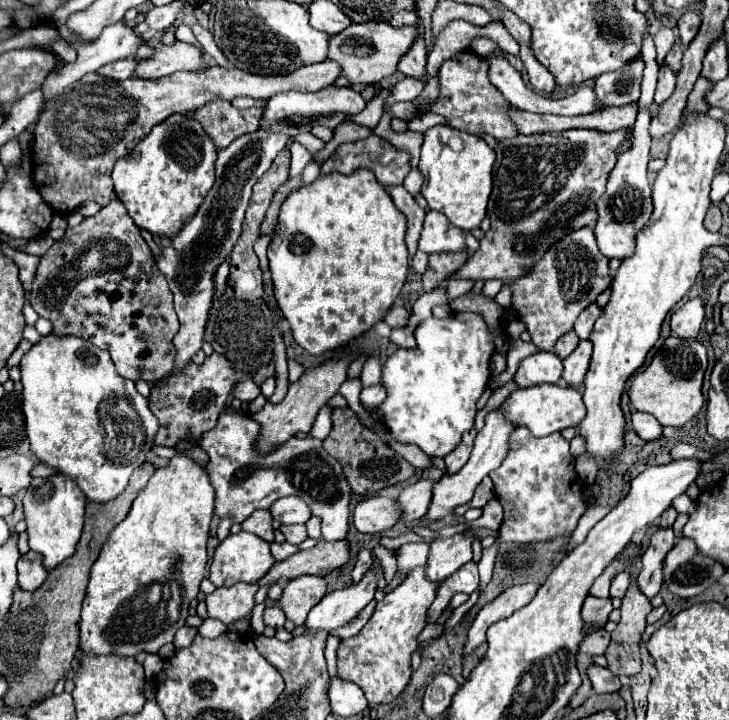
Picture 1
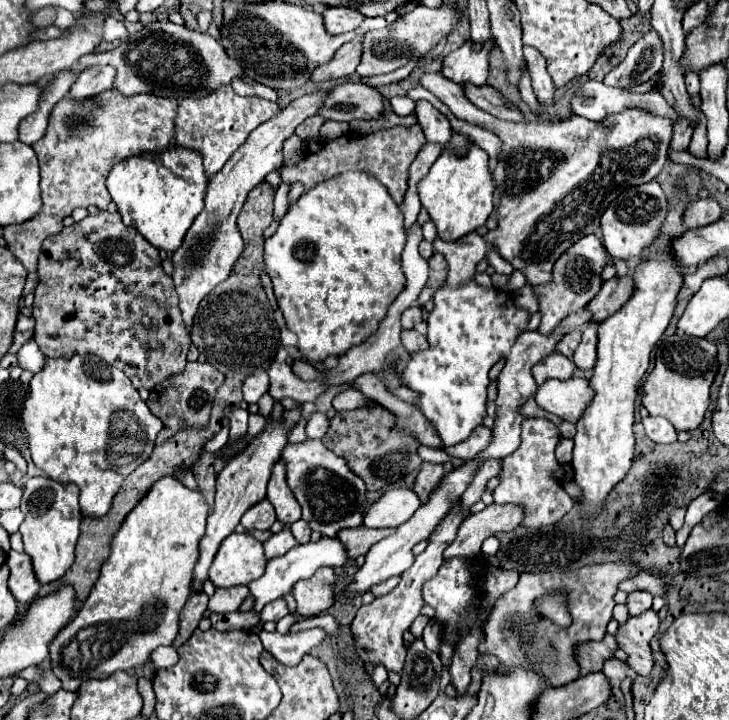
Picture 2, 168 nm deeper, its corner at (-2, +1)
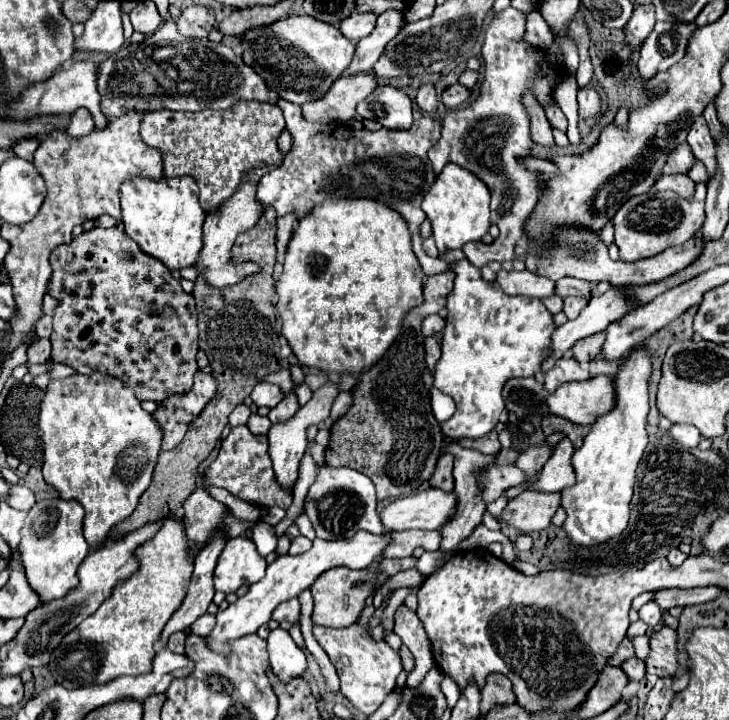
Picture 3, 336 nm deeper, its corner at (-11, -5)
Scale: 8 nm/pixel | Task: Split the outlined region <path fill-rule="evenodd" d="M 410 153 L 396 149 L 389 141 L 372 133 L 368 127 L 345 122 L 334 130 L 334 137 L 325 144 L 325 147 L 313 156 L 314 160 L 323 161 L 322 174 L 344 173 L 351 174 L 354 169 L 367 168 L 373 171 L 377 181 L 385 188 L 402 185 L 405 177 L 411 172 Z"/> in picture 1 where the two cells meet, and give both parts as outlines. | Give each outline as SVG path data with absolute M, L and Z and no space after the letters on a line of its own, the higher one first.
M352 122L342 123L334 130L334 137L325 144L323 149L313 156L313 159L324 161L330 157L342 143L363 140L371 134L372 129L368 129L368 127L362 127Z
M371 134L369 137L354 142L345 142L337 147L330 157L323 161L322 174L344 173L351 174L354 169L367 168L373 171L377 181L382 183L385 188L388 186L402 185L405 177L411 172L410 153L405 150L396 149L389 141L381 139L376 134Z

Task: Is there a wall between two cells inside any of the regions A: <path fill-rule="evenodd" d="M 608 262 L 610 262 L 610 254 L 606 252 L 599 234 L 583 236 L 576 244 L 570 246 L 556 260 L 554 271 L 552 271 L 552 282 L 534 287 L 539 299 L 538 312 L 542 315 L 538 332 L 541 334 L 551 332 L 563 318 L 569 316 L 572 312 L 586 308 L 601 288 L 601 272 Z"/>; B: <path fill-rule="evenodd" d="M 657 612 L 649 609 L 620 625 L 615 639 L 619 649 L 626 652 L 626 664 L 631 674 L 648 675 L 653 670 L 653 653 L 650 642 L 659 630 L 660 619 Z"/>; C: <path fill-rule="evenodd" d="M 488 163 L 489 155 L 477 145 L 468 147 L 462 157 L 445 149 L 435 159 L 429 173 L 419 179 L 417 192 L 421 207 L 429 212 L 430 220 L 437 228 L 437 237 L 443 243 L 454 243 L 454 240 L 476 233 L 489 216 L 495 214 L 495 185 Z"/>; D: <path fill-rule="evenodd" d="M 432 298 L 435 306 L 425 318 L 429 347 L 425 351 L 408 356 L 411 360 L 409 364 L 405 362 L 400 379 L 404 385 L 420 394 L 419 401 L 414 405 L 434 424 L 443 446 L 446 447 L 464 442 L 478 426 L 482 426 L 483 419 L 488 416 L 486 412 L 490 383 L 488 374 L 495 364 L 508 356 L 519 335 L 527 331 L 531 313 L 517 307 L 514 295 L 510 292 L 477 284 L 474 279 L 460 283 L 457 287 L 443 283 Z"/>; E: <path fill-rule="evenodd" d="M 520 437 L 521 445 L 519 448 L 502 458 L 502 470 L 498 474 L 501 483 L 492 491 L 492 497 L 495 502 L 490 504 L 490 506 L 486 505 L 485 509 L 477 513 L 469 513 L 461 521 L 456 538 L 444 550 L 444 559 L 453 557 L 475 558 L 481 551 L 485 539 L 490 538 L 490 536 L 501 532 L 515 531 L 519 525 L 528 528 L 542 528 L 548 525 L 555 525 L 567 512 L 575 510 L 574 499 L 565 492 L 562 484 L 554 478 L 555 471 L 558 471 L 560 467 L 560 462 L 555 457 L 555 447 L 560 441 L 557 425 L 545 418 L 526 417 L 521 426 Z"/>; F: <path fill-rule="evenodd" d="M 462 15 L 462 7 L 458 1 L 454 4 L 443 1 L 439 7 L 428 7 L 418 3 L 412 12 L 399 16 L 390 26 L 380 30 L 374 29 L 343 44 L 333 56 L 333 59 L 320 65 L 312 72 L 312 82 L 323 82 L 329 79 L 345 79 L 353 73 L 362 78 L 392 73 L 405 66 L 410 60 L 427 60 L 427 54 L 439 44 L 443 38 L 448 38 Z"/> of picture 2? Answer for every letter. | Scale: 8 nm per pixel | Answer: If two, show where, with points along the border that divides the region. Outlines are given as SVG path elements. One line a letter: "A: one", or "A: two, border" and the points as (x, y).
A: one
B: one
C: one
D: one
E: two, border (493, 503), (519, 504), (523, 509), (522, 524)
F: two, border (364, 35), (361, 57), (356, 65), (356, 71)

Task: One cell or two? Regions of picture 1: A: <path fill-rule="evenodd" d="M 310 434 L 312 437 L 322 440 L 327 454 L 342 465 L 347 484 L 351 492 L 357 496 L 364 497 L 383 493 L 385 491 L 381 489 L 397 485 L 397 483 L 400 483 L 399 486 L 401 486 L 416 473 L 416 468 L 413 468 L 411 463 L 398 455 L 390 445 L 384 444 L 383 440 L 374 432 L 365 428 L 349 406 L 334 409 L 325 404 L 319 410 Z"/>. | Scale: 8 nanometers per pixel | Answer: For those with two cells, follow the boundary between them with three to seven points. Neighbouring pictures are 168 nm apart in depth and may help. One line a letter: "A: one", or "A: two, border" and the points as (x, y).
A: two, border (333, 408), (330, 415), (330, 430), (322, 440)

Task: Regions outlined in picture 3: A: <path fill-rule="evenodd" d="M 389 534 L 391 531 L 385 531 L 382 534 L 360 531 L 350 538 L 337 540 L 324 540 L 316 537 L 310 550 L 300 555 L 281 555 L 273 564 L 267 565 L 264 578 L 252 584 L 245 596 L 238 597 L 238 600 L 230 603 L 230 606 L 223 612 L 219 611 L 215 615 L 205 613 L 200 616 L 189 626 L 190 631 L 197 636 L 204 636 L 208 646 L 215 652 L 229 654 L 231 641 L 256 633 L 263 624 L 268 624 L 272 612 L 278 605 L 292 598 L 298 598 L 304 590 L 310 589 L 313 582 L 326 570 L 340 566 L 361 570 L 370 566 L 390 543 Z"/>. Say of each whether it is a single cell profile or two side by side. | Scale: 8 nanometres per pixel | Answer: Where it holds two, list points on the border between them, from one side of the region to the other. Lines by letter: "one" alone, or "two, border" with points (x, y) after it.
A: two, border (215, 615), (215, 623), (209, 634), (205, 637)

